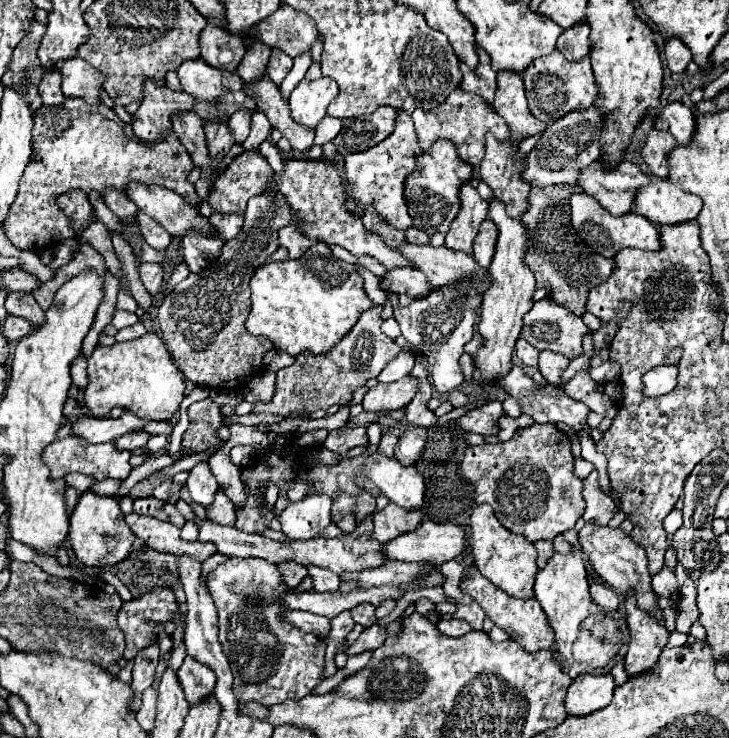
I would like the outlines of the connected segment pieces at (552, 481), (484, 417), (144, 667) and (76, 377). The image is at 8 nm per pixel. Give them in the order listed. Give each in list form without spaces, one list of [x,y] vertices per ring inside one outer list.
[[[533,424],[529,428],[519,428],[515,436],[507,442],[497,444],[481,444],[481,446],[469,446],[465,450],[463,462],[461,462],[461,474],[475,486],[475,500],[477,504],[491,504],[495,510],[495,516],[499,522],[515,532],[523,534],[529,542],[537,540],[553,540],[557,534],[563,534],[565,530],[573,528],[577,518],[585,510],[583,502],[583,480],[575,476],[573,472],[573,454],[571,454],[571,440],[567,434],[563,434],[555,424]]]
[[[491,400],[491,402],[483,404],[481,408],[475,408],[469,414],[463,414],[453,424],[463,428],[463,430],[467,430],[467,432],[477,432],[477,434],[489,436],[489,434],[497,434],[499,432],[497,418],[501,414],[503,414],[501,402],[499,400]]]
[[[153,642],[151,646],[145,646],[135,656],[133,682],[131,682],[131,688],[135,692],[131,708],[135,708],[135,710],[139,710],[139,702],[141,702],[141,696],[145,692],[145,688],[149,688],[153,684],[153,674],[155,674],[155,668],[157,668],[157,660],[159,660],[159,644],[157,642]]]
[[[79,356],[73,366],[71,366],[71,378],[73,378],[73,384],[77,388],[85,388],[87,382],[89,382],[89,376],[87,376],[87,358]]]

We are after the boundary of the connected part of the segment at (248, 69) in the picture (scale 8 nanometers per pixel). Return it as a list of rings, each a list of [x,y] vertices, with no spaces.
[[[259,40],[253,42],[251,44],[251,50],[245,52],[243,62],[237,68],[237,74],[245,82],[251,82],[255,78],[261,78],[265,74],[265,66],[267,66],[267,60],[269,60],[269,52],[271,52],[271,48],[267,44],[263,44]]]

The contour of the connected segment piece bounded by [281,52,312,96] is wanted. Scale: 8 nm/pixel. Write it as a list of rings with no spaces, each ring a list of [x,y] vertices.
[[[310,52],[303,53],[293,58],[293,66],[291,72],[285,76],[285,80],[281,82],[281,92],[283,96],[289,96],[291,90],[305,78],[305,72],[312,64],[312,58]]]

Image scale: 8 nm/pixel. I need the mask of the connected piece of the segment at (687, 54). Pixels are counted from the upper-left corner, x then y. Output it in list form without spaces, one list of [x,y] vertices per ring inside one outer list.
[[[669,38],[665,44],[665,60],[671,72],[683,72],[693,60],[693,54],[679,38]]]

